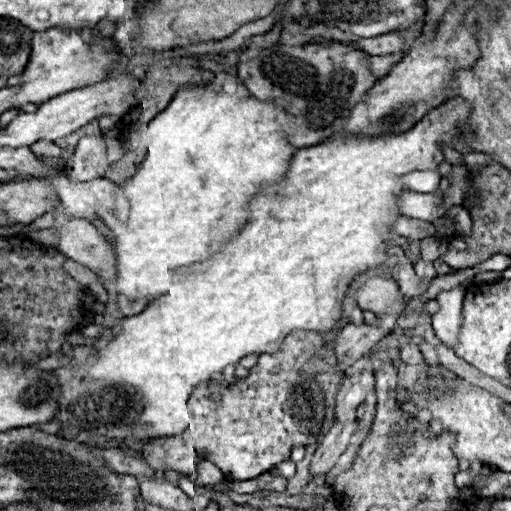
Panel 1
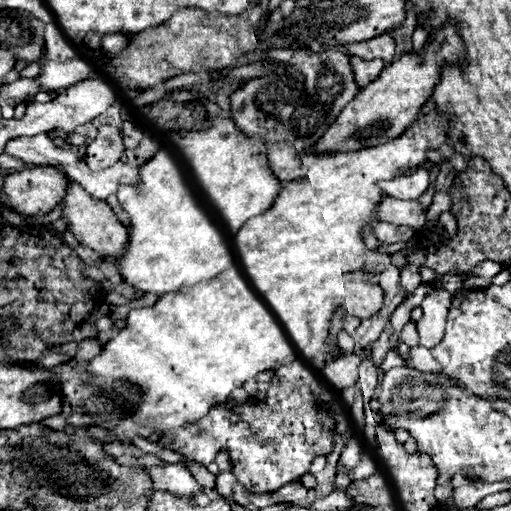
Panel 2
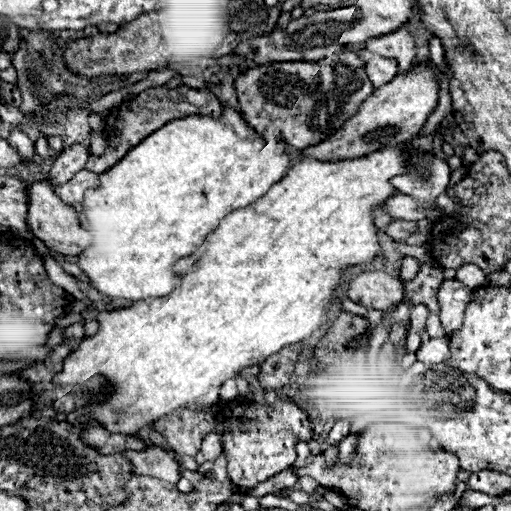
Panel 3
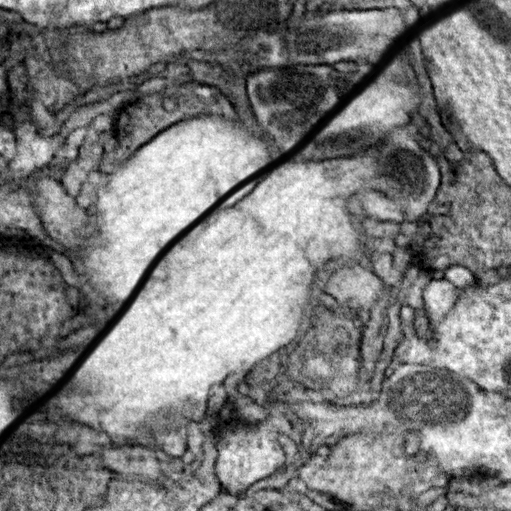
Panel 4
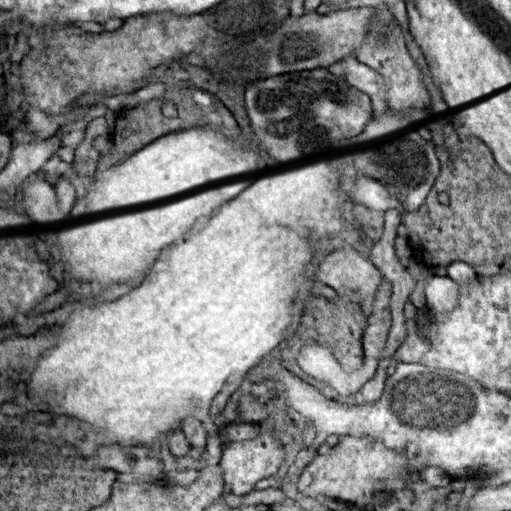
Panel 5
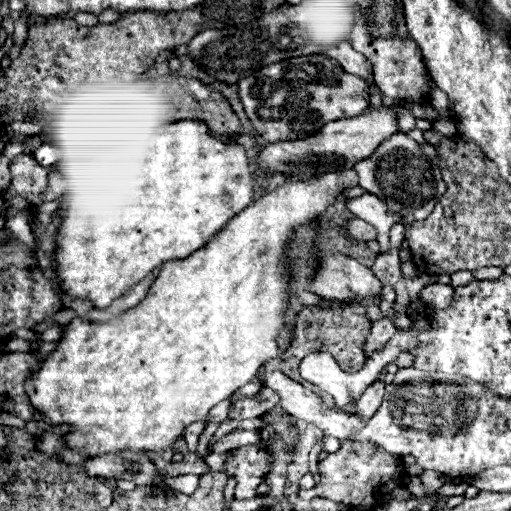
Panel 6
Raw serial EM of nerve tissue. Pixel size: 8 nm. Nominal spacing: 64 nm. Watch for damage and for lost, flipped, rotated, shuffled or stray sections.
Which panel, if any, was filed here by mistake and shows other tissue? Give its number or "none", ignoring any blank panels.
none

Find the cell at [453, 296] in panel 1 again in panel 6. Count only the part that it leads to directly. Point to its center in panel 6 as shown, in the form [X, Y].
[439, 296]

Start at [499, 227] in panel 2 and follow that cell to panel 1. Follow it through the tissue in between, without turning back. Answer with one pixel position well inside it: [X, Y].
[504, 225]

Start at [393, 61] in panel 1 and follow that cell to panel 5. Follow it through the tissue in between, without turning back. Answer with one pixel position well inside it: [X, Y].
[367, 81]

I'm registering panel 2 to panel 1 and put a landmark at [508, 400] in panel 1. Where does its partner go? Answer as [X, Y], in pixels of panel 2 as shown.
[493, 408]

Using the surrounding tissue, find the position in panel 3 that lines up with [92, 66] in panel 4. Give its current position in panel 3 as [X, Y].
[81, 68]

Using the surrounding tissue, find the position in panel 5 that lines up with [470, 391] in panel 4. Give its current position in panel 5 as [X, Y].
[473, 392]

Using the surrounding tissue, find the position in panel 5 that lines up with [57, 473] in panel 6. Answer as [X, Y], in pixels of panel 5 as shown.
[55, 466]

